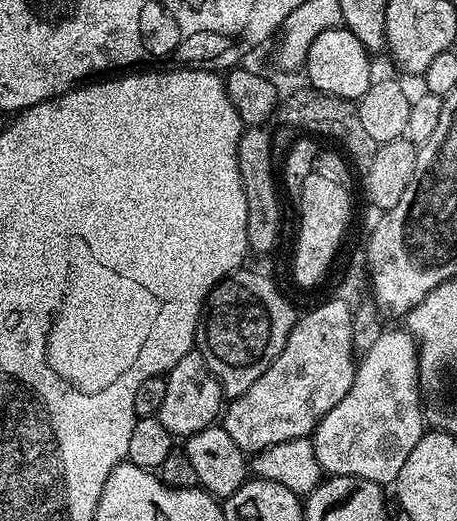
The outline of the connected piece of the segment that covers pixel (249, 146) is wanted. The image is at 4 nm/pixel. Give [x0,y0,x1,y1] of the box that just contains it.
[236,126,280,255]

